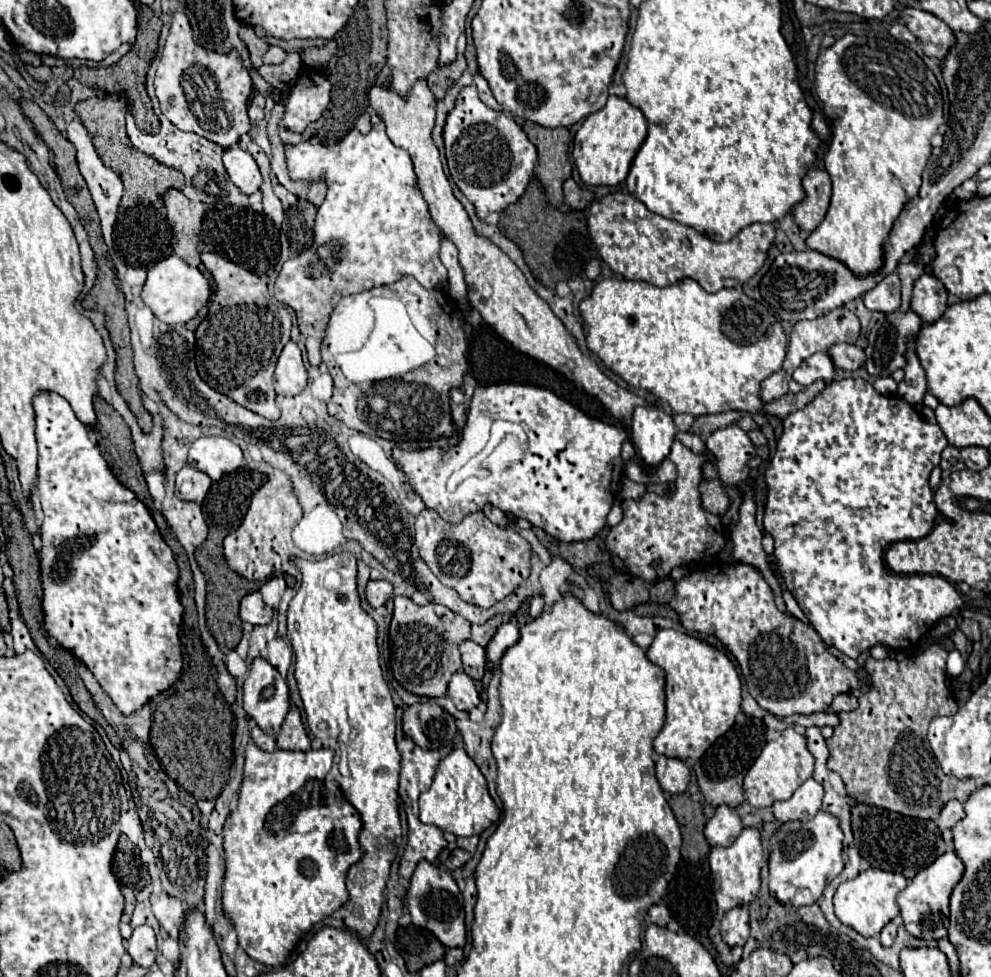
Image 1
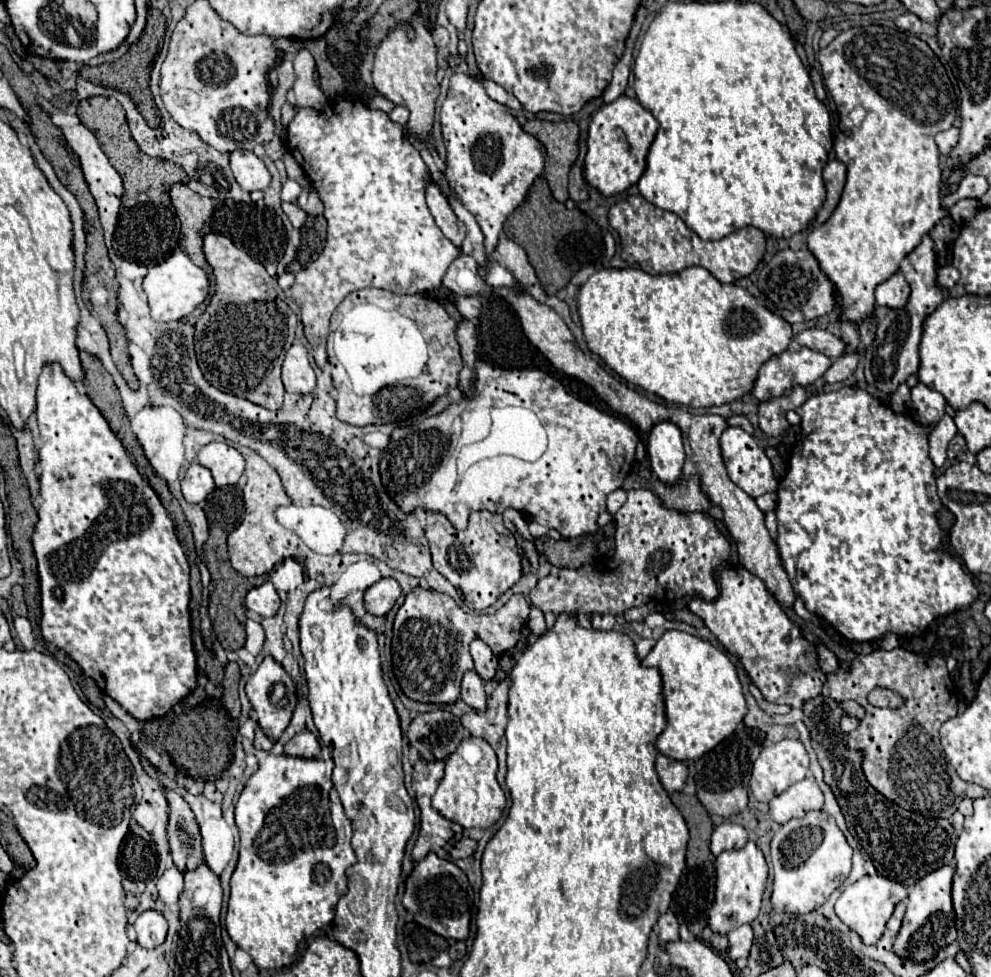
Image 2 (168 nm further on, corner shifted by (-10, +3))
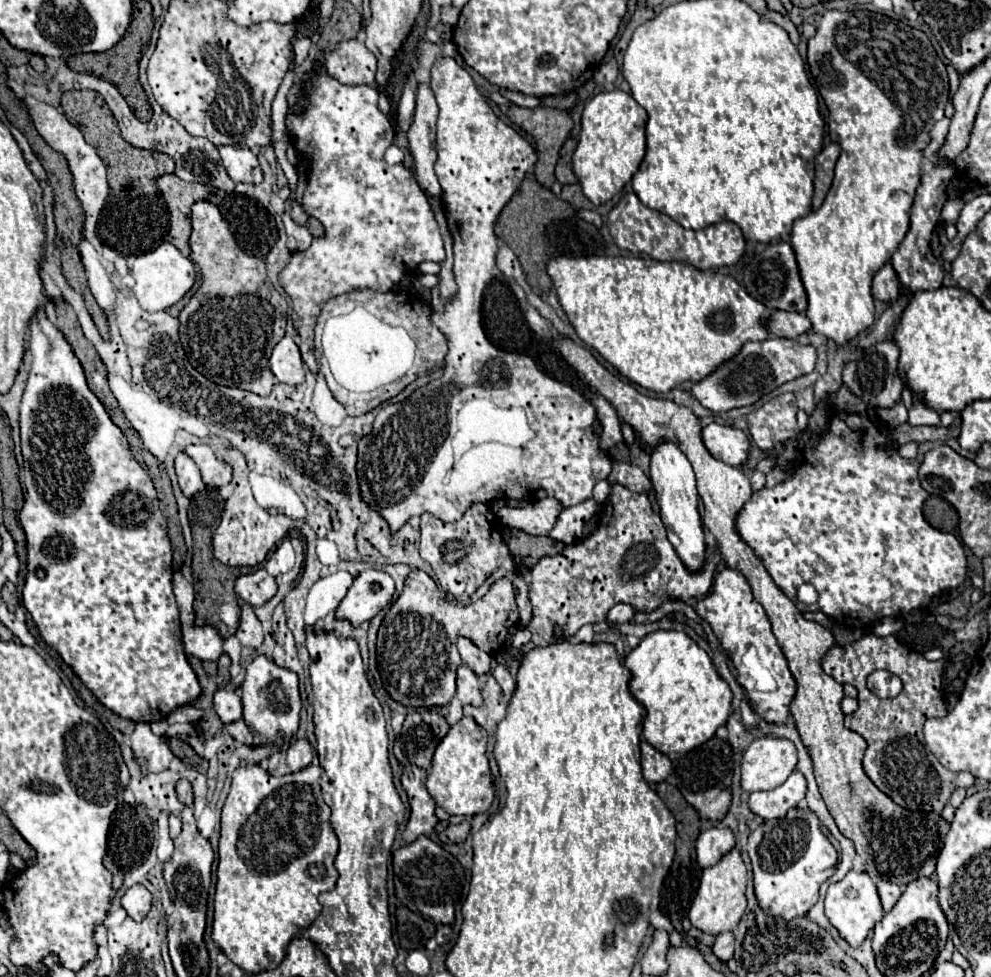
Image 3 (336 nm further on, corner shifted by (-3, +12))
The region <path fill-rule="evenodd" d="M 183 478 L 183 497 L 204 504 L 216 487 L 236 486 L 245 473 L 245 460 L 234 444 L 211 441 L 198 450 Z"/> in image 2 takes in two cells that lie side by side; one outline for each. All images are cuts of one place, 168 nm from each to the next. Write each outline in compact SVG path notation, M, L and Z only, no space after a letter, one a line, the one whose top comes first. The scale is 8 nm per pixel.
M211 441L198 450L197 463L207 467L216 487L236 486L245 473L245 460L234 444Z
M193 461L183 478L183 497L189 503L204 504L216 488L214 478L207 467Z

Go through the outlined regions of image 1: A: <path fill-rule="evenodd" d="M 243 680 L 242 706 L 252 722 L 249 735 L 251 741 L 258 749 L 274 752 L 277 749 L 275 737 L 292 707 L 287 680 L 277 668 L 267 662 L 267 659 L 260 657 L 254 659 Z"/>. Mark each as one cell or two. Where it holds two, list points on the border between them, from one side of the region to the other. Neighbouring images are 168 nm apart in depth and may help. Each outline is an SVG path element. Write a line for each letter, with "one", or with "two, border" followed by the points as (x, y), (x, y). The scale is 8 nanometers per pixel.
A: two, border (252, 724), (256, 724), (265, 733), (274, 738)

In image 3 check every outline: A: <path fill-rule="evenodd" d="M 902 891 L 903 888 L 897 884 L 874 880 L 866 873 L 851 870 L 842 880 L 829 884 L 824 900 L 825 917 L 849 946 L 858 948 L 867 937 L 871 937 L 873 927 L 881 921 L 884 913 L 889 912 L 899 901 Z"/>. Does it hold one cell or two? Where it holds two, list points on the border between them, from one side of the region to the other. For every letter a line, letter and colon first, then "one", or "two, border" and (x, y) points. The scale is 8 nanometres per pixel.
A: two, border (875, 880), (873, 882), (884, 912)

